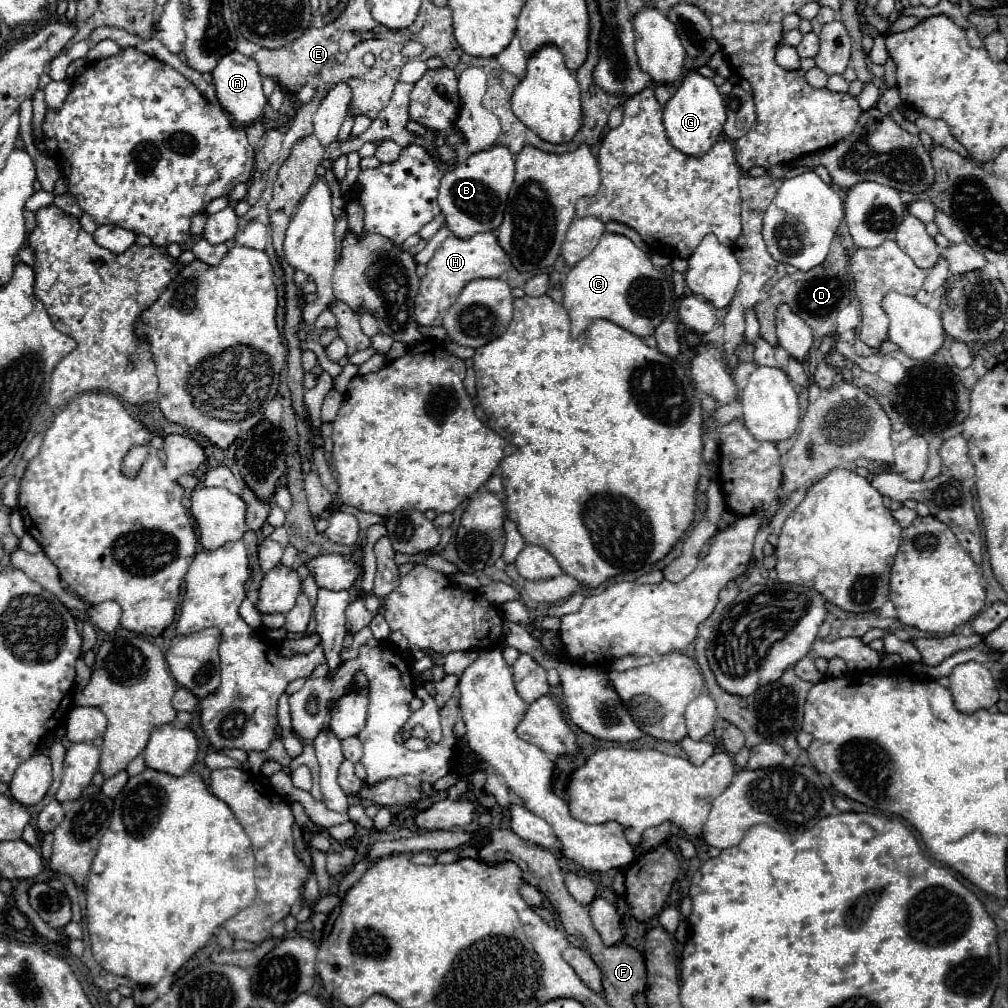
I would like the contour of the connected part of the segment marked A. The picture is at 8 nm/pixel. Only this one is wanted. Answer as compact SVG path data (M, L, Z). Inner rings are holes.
M231 51L229 55L223 55L219 59L217 67L213 69L213 81L215 81L215 91L217 91L217 97L223 105L223 109L233 115L235 127L247 127L263 117L267 99L263 95L257 63L251 57L245 57L239 51Z

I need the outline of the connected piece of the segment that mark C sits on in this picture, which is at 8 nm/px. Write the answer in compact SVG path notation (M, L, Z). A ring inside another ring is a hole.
M603 233L599 239L597 247L581 259L573 269L567 271L565 281L563 281L563 307L567 309L571 317L571 335L579 337L589 329L589 325L597 319L607 319L627 331L631 331L637 337L649 337L655 333L657 325L667 317L671 311L671 299L673 299L673 289L671 283L667 281L665 273L653 267L651 259L643 249L639 249L631 239L615 233Z

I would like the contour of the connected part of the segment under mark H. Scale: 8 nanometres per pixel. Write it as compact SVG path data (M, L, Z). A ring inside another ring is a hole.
M477 233L471 239L449 237L435 251L433 259L427 263L427 273L419 283L419 295L415 299L415 319L419 325L441 325L445 311L457 301L465 283L483 277L501 277L509 261L505 251L499 247L493 233Z

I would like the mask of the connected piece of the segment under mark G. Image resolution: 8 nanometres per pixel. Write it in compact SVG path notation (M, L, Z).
M695 71L687 73L677 93L665 103L663 125L665 125L669 143L675 149L679 149L689 157L705 155L713 147L713 143L719 141L725 125L725 103L715 83L711 79L701 77Z

